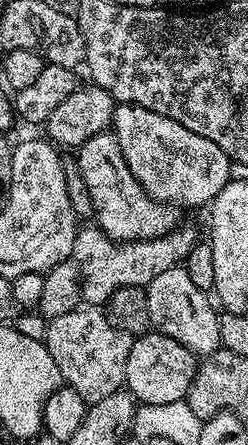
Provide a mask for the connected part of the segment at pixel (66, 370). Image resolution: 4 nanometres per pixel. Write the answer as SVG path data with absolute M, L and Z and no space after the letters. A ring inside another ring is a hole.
M100 306L76 307L71 309L71 313L63 313L48 320L43 342L55 360L55 365L59 365L62 380L76 391L97 391L93 392L96 398L102 399L111 397L111 393L125 387L127 353L133 339L127 333L115 329L111 321L107 321Z

